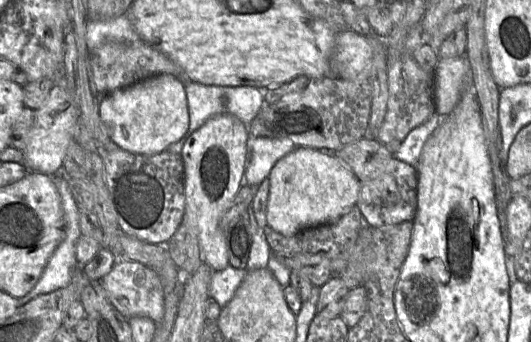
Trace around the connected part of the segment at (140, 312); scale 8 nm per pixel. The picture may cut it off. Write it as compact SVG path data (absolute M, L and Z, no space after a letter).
M123 259L117 261L100 283L105 290L111 305L125 318L137 316L148 317L160 324L165 313L165 292L156 270L137 261Z

